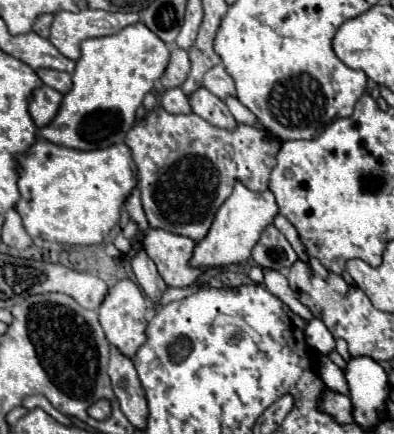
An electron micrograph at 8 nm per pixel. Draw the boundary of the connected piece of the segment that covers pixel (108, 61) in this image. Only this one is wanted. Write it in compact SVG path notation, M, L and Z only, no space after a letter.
M143 22L131 24L113 36L83 40L81 58L73 74L73 88L63 96L59 114L39 134L49 142L75 150L97 150L123 142L125 132L135 122L135 112L143 96L163 76L167 62L167 44Z

